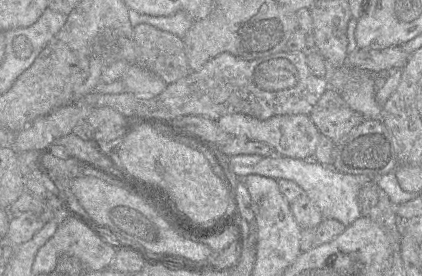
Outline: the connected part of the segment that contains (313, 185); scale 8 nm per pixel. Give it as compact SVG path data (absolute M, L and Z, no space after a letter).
M272 154L262 158L255 165L231 165L231 171L239 178L249 174L257 174L275 180L287 179L298 184L309 199L319 208L324 218L341 222L346 227L361 216L358 204L360 189L370 181L375 181L366 175L340 173L332 167L322 165L313 159L300 160Z

